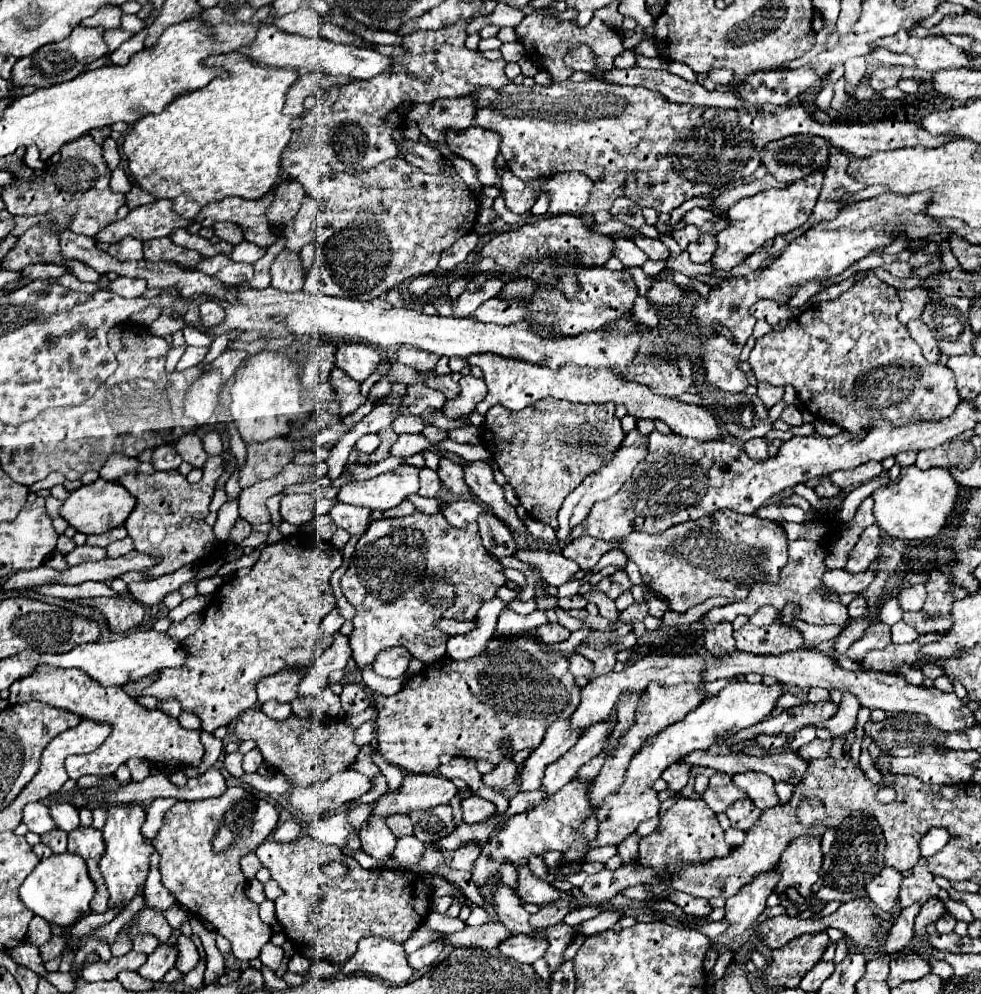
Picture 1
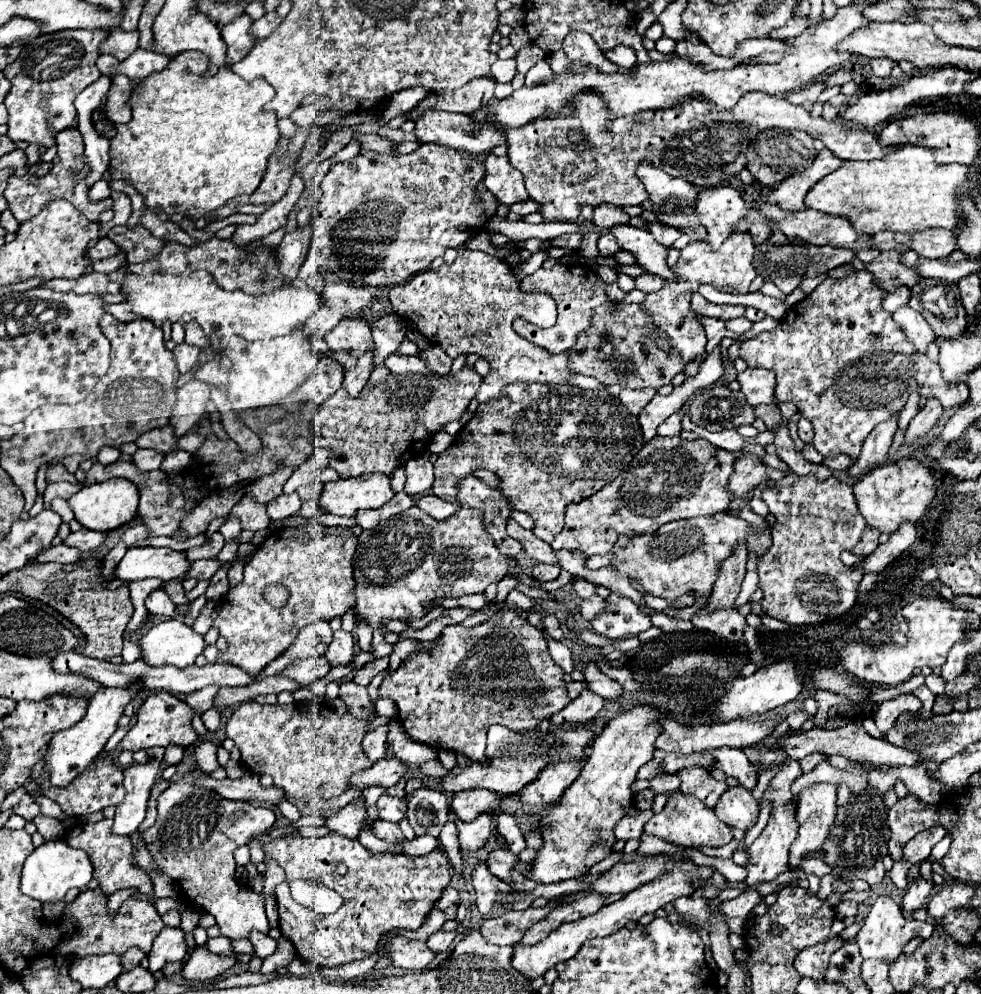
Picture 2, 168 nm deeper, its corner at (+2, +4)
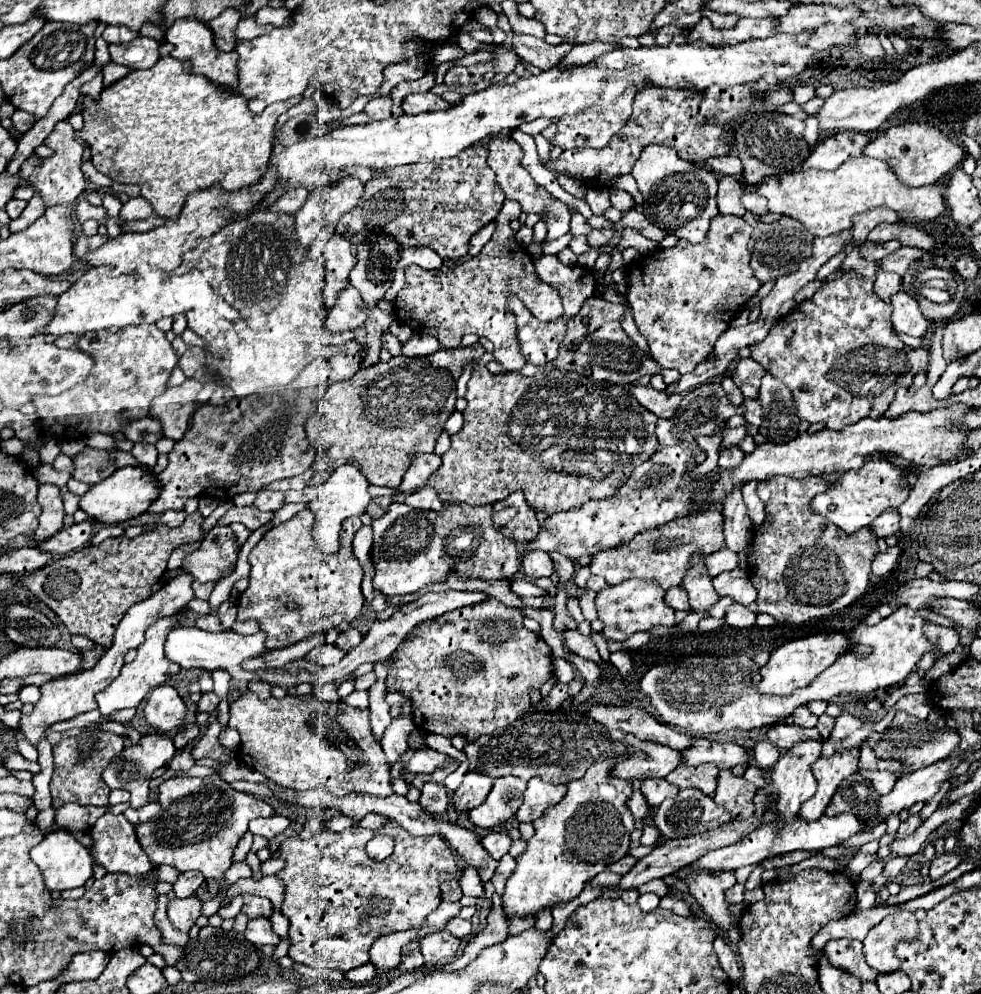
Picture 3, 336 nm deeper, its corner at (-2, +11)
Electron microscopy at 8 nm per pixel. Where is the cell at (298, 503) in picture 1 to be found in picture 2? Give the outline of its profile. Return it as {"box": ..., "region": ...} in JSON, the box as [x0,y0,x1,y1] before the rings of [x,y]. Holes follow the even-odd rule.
{"box":[266,492,302,520],"region":[[[296,492],[294,494],[282,494],[276,500],[270,500],[266,504],[266,508],[268,508],[268,516],[272,520],[280,520],[280,518],[294,516],[302,508],[302,500]]]}

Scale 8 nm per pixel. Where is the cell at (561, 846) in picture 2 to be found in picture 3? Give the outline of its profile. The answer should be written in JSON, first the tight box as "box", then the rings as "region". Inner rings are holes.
{"box":[502,761,634,917],"region":[[[614,761],[606,763],[594,763],[584,777],[568,783],[568,793],[564,799],[550,807],[542,819],[534,821],[534,837],[526,841],[526,851],[516,857],[516,871],[506,883],[506,891],[502,895],[502,905],[506,911],[506,917],[530,917],[538,915],[546,907],[554,907],[558,903],[568,903],[574,897],[578,897],[588,881],[592,881],[600,871],[606,869],[606,865],[620,861],[628,853],[630,845],[630,833],[634,831],[634,817],[626,805],[626,801],[632,795],[632,785],[624,779],[610,777]]]}

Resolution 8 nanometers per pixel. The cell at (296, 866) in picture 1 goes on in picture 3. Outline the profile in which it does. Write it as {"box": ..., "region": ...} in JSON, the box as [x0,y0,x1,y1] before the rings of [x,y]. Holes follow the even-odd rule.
{"box":[276,821,464,971],"region":[[[388,821],[386,827],[380,829],[380,833],[394,837],[396,843],[394,853],[384,863],[376,863],[368,857],[364,847],[374,837],[374,831],[362,829],[358,825],[342,833],[322,831],[320,835],[306,841],[290,837],[282,843],[280,849],[286,867],[278,871],[276,877],[280,877],[286,887],[282,913],[290,919],[288,937],[292,939],[292,947],[288,955],[296,963],[304,963],[314,969],[340,969],[340,971],[350,971],[354,967],[366,965],[370,961],[368,951],[378,937],[418,927],[426,919],[426,915],[438,907],[440,883],[460,879],[464,869],[458,865],[456,855],[448,845],[448,841],[444,841],[444,837],[440,835],[412,837],[394,821]]]}

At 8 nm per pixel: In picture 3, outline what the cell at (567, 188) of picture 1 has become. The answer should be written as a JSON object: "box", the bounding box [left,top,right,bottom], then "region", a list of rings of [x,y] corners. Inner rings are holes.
{"box":[394,199,562,371],"region":[[[506,199],[496,217],[492,239],[476,257],[470,257],[464,263],[452,267],[442,265],[438,271],[428,271],[418,265],[406,267],[406,285],[398,293],[394,309],[400,323],[408,325],[412,331],[434,335],[444,349],[456,349],[466,333],[476,333],[494,343],[494,359],[506,371],[522,369],[526,361],[520,355],[516,339],[516,319],[506,311],[508,295],[520,297],[530,311],[562,311],[562,301],[550,285],[536,277],[534,259],[528,255],[526,247],[516,241],[516,233],[510,229],[510,221],[518,219],[520,213],[520,203]]]}

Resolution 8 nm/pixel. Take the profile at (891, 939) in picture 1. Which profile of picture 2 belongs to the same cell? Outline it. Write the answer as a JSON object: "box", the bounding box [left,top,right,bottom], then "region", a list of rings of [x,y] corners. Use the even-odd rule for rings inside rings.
{"box":[902,878,932,916],"region":[[[924,878],[912,882],[904,900],[902,900],[902,912],[906,916],[910,916],[912,912],[920,910],[924,906],[924,900],[930,896],[930,890],[932,890],[932,884],[928,884]]]}

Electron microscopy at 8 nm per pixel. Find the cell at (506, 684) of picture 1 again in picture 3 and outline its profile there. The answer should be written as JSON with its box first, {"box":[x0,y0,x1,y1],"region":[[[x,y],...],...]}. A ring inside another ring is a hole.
{"box":[386,599,552,741],"region":[[[486,599],[482,603],[476,603],[476,605],[470,605],[470,607],[462,607],[462,609],[454,609],[450,613],[444,613],[442,617],[424,621],[412,633],[408,633],[406,639],[396,649],[394,661],[388,667],[386,689],[388,691],[400,691],[400,693],[404,693],[412,701],[412,719],[414,719],[418,729],[424,729],[428,733],[438,733],[438,735],[444,735],[444,737],[452,737],[454,733],[462,731],[468,741],[476,741],[480,735],[492,735],[496,729],[502,729],[502,727],[510,725],[512,721],[516,721],[518,717],[522,717],[532,707],[532,701],[528,697],[530,689],[532,687],[540,689],[552,677],[552,653],[550,653],[550,647],[544,643],[544,639],[540,635],[528,631],[522,621],[524,621],[524,617],[522,617],[522,613],[518,609],[510,609],[510,607],[502,605],[496,599]]]}

